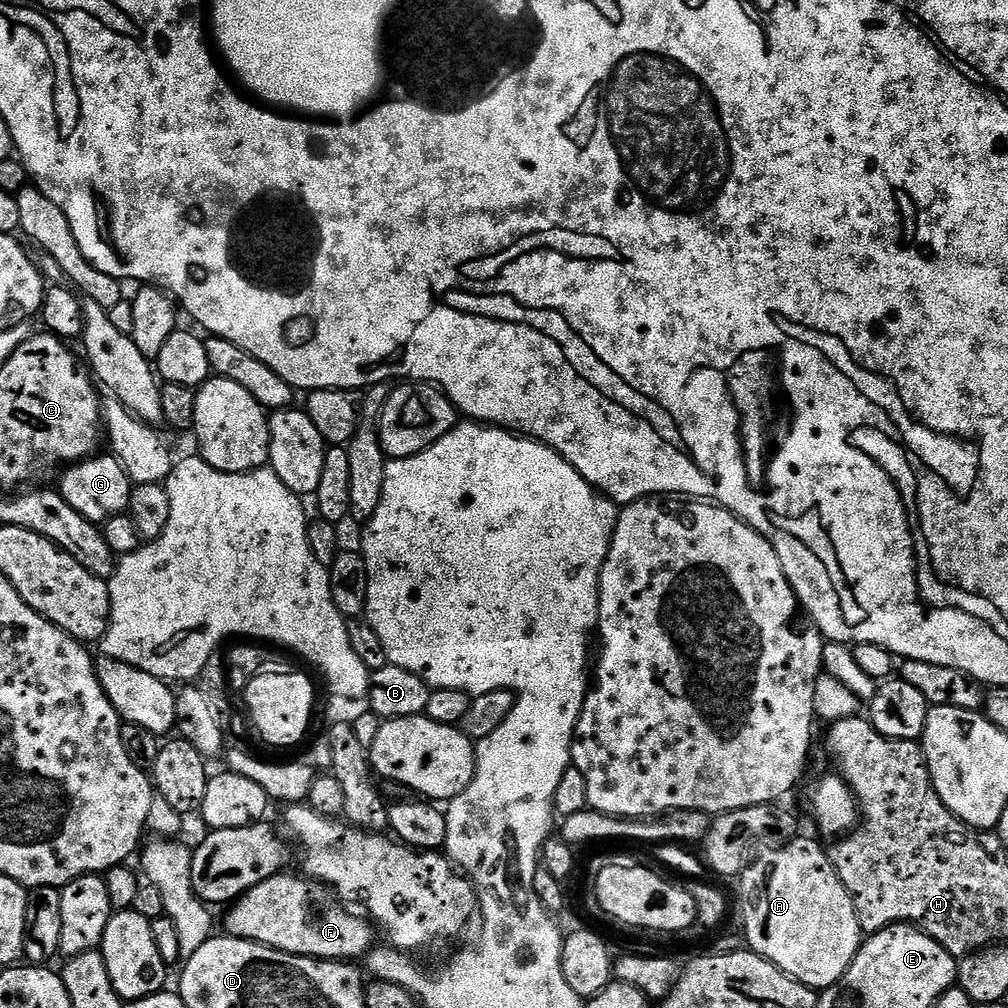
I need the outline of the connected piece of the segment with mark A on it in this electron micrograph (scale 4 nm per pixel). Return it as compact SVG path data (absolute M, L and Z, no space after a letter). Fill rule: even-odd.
M797 838L781 848L764 850L761 853L738 877L740 912L744 915L747 947L807 988L823 990L830 987L842 978L842 974L846 974L862 943L858 914L846 886L842 886L827 851L823 847L820 849L812 840Z

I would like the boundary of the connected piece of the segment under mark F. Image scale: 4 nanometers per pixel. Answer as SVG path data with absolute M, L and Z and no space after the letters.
M287 874L272 876L266 882L244 893L227 909L227 912L229 911L227 935L237 936L240 940L253 940L255 944L265 944L268 948L277 948L279 952L310 956L313 960L352 962L363 957L374 944L373 925L363 915L355 916L352 913L355 911L345 907L325 885L297 876L287 876Z

